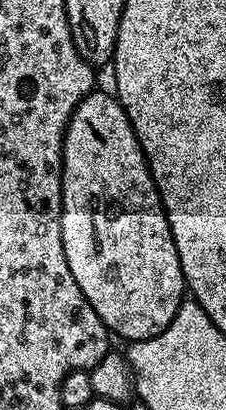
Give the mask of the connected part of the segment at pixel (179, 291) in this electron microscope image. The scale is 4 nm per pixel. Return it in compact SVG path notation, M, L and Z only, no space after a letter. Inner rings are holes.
M93 91L80 100L66 127L64 150L62 151L62 219L60 220L62 247L66 255L66 263L70 263L70 275L74 275L74 283L78 283L78 287L82 287L82 295L86 295L90 307L94 307L94 311L98 311L98 319L102 319L105 327L115 336L117 333L118 336L125 337L125 342L145 341L166 331L166 327L170 327L178 307L186 299L186 286L178 259L178 251L174 247L174 235L170 231L170 223L164 214L164 205L160 201L156 184L148 170L148 160L145 159L142 147L138 143L134 127L115 96L111 92L100 92Z

